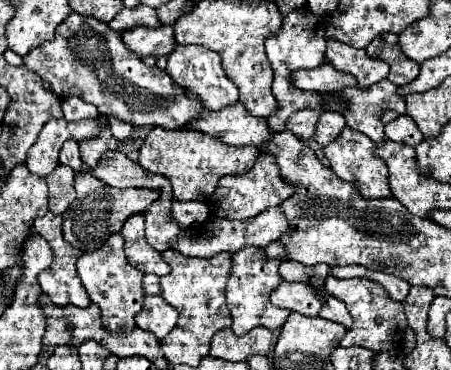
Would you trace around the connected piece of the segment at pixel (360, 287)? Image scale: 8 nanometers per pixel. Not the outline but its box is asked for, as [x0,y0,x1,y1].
[324,275,408,353]

